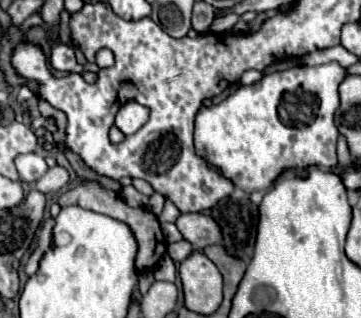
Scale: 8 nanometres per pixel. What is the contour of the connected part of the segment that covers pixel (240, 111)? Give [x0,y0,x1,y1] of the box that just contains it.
[195,62,345,192]

